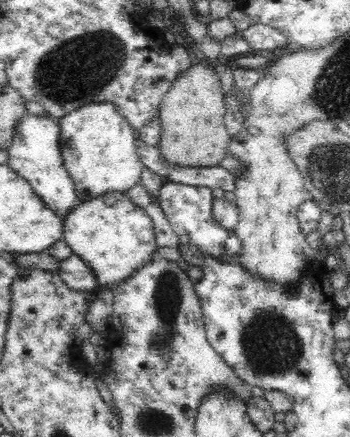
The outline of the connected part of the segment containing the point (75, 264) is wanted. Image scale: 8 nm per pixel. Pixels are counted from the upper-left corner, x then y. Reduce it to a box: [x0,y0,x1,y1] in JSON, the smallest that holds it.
[59,253,99,292]

